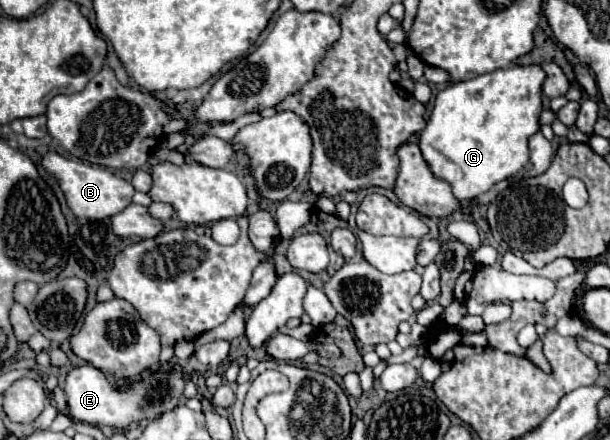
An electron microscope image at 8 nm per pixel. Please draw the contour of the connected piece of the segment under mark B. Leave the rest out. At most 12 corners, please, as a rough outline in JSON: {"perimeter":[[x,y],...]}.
{"perimeter":[[55,151],[43,169],[79,219],[107,219],[135,193],[101,165]]}

